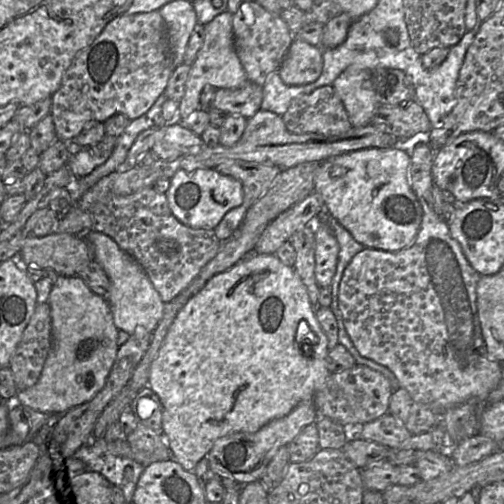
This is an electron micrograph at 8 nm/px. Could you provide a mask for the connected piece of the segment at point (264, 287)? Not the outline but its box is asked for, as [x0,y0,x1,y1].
[148,251,331,471]

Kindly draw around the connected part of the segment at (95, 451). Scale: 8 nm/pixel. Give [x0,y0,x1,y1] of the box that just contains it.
[73,443,145,502]

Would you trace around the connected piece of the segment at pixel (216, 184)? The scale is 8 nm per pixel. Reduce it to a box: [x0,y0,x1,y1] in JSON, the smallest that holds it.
[165,168,244,229]

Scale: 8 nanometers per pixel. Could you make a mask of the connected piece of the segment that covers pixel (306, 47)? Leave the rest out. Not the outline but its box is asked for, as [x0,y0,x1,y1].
[278,37,322,86]

